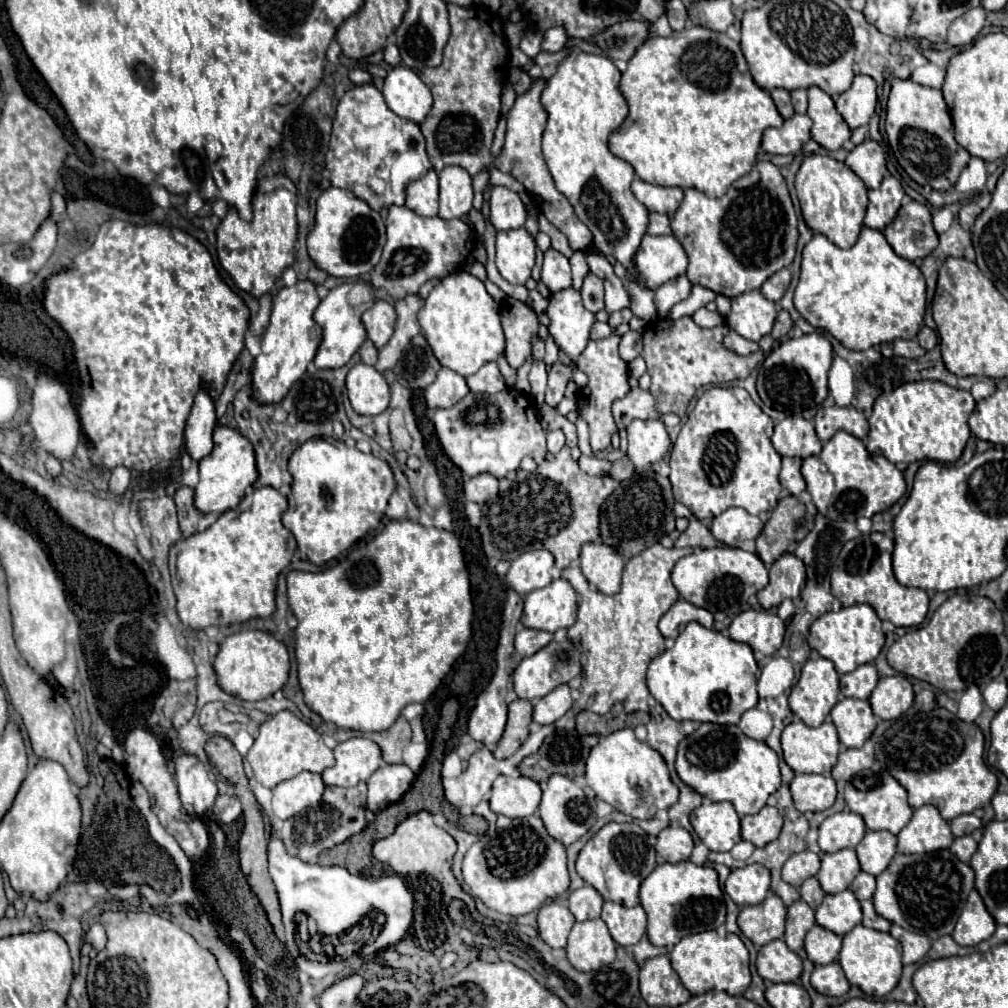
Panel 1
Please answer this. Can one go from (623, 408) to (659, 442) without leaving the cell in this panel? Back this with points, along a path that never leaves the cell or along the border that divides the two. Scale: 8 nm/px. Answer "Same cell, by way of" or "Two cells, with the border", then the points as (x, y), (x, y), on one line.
Two cells, with the border (626, 429), (626, 427), (629, 424), (631, 424), (633, 420), (636, 419), (660, 419)

